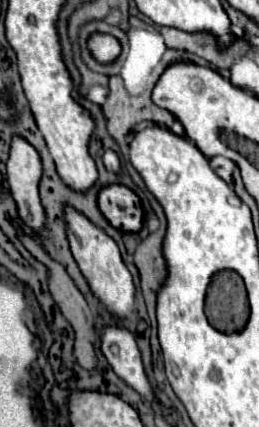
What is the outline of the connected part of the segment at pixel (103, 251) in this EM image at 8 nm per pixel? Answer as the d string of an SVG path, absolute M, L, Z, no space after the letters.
M65 207L65 219L67 219L67 237L69 237L71 253L75 261L79 263L81 273L85 275L93 295L103 303L103 307L111 315L119 319L125 319L131 313L135 313L135 283L133 283L129 269L125 267L121 259L117 243L103 229L93 225L83 213L71 207Z

